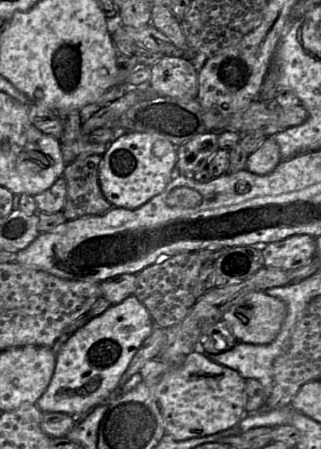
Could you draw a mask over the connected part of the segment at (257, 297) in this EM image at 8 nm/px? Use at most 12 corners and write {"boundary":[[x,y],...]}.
{"boundary":[[264,291],[238,296],[222,320],[238,342],[276,338],[283,301]]}

